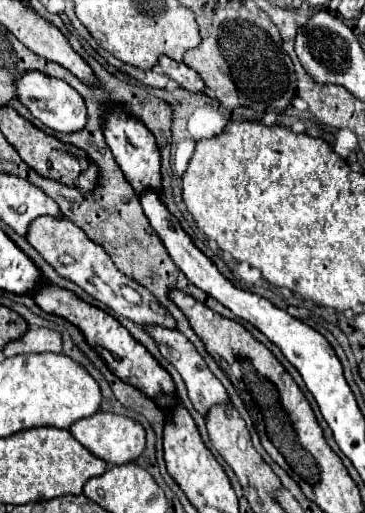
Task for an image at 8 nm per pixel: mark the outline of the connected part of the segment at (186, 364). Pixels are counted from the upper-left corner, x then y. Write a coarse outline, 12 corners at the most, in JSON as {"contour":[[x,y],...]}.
{"contour":[[145,326],[201,416],[227,390],[179,330]]}

